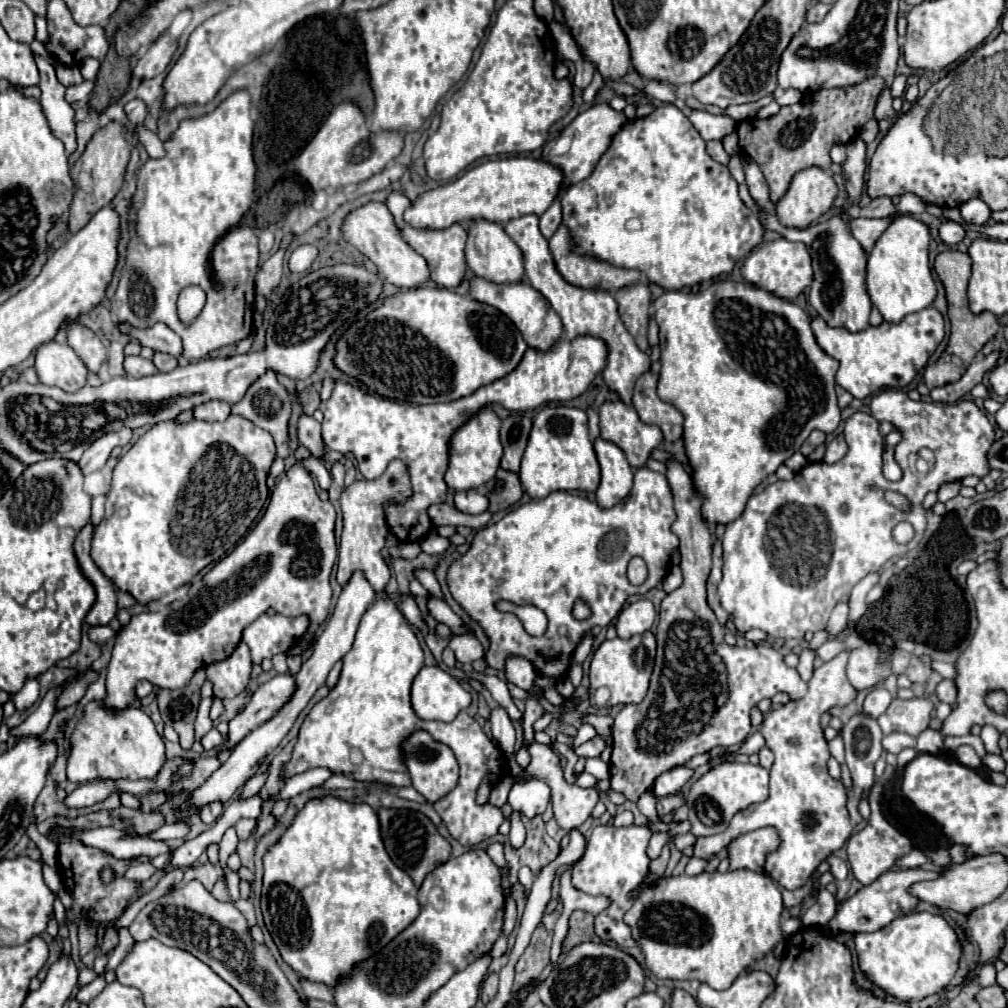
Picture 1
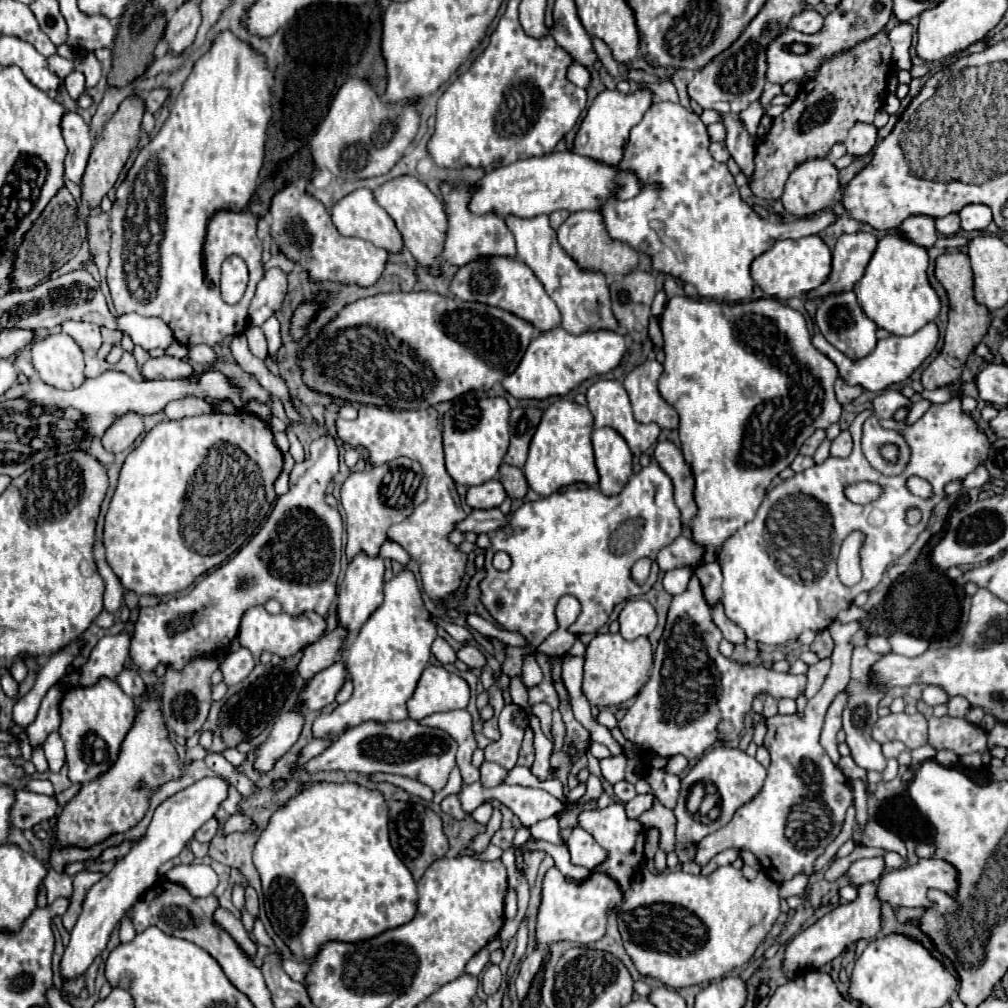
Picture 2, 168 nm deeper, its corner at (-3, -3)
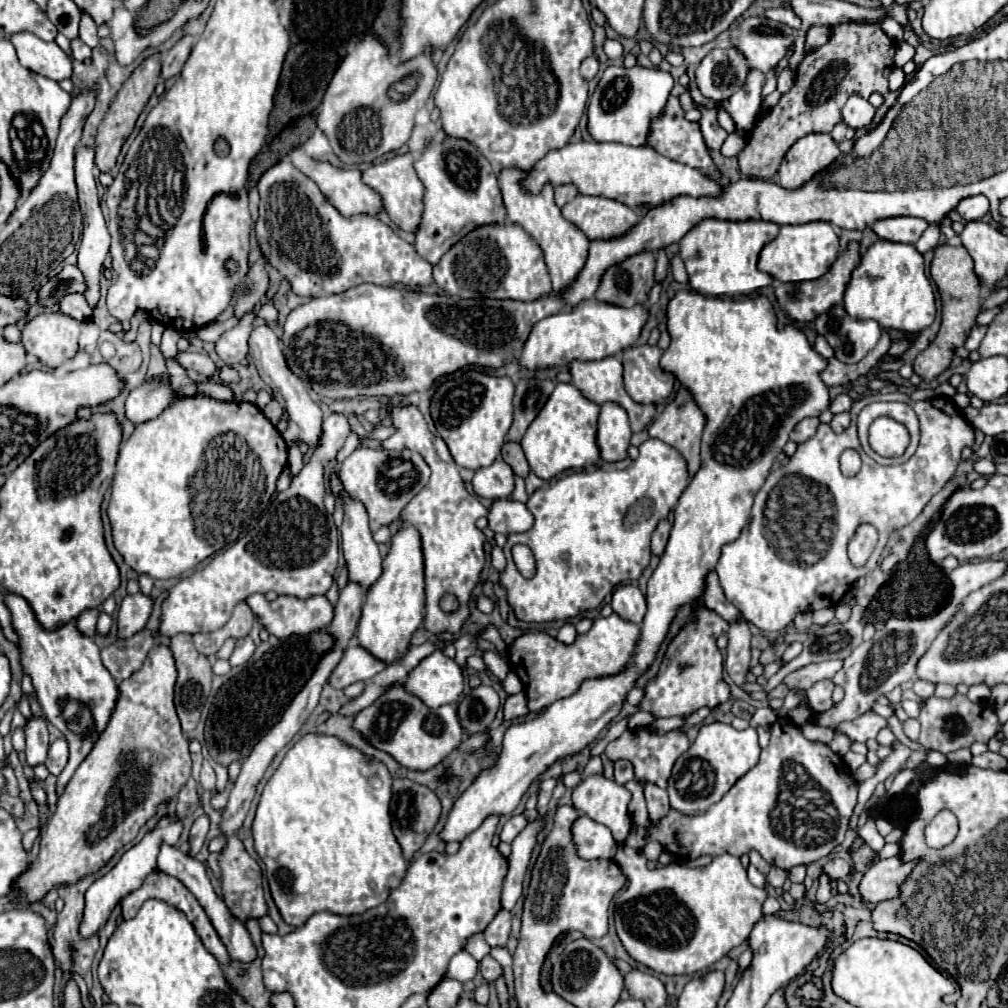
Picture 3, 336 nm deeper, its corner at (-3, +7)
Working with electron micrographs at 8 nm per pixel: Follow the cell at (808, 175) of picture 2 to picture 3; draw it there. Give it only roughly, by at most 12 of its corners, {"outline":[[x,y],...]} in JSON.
{"outline":[[809,133],[785,153],[779,185],[797,189],[839,155],[831,135]]}

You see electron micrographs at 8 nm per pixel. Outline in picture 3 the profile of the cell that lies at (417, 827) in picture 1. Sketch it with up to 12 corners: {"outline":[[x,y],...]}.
{"outline":[[393,781],[393,833],[405,859],[433,833],[441,803],[431,789]]}

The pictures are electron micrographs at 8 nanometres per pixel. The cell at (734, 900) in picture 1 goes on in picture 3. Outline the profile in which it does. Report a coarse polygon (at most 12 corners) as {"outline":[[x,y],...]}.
{"outline":[[619,845],[615,927],[637,963],[693,975],[767,897],[739,857],[647,869]]}

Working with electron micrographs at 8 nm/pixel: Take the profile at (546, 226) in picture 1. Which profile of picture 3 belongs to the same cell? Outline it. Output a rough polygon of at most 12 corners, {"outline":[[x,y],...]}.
{"outline":[[573,183],[559,185],[555,189],[555,203],[563,207],[577,195]]}

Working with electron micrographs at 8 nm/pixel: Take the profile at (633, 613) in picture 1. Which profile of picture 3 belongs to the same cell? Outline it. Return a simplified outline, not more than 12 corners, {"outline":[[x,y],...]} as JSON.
{"outline":[[635,585],[617,587],[611,607],[623,619],[641,623],[645,595]]}

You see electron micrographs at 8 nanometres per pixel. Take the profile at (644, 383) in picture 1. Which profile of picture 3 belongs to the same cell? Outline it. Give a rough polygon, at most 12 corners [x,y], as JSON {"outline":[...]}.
{"outline":[[657,345],[623,349],[625,389],[637,403],[663,403],[675,375]]}

